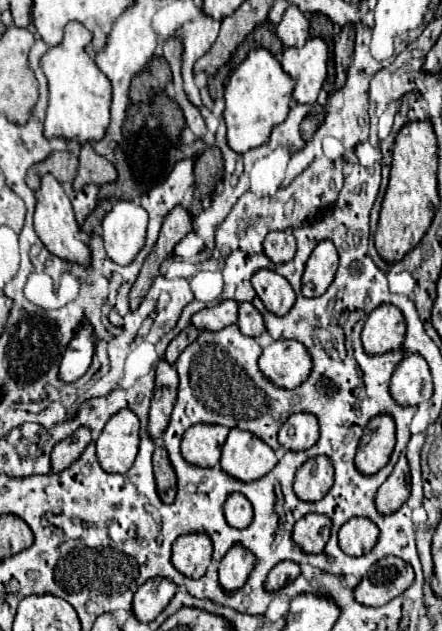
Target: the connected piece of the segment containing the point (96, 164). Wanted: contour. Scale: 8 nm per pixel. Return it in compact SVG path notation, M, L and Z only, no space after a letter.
M89 143L83 145L81 155L79 155L79 171L73 181L73 189L79 191L81 187L85 187L89 183L101 187L101 185L113 183L113 181L117 181L117 171L115 171L113 163L109 163L101 155L97 155Z

